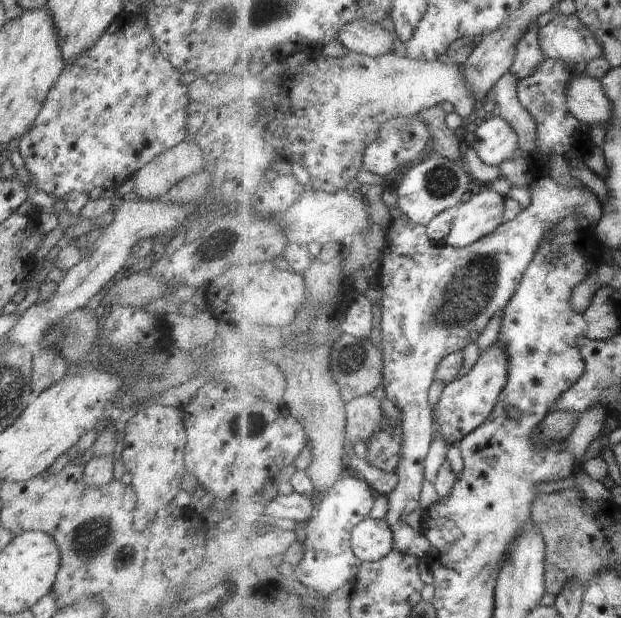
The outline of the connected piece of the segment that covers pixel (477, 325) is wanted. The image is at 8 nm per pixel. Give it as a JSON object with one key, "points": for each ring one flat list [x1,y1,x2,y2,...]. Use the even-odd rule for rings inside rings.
{"points":[[545,171,537,175,530,188,533,191,532,202,519,217,505,221,499,230,466,248,433,243,431,236,428,234,428,226,415,223,407,215,393,220,389,227,388,247,375,270,381,289,380,302,383,311,380,327,382,337,379,341,386,361,384,385,387,397,391,398,401,408,405,432,402,460,397,471,399,483,389,495,390,512,386,519,395,532,396,549,420,558,425,558,425,555,431,551,433,544,426,536,426,532,419,533,417,529,413,529,407,519,421,505,419,501,421,501,423,483,426,480,426,463,435,440,435,423,437,421,435,420,430,393,433,384,438,380,437,374,440,365,448,355,461,351,465,347,469,347,471,343,479,341,479,337,483,335,483,331,487,329,491,319,498,315,502,309,505,310,512,302,517,290,520,289,521,282,524,281,529,266,532,265,539,251,541,241,547,237,549,231,559,221,573,215,577,211,577,207,584,215,584,223,589,225,597,227,604,216,605,205,603,205,602,199,590,188,583,187,581,190,578,188,571,190,561,181,557,182,555,178,551,178]]}

